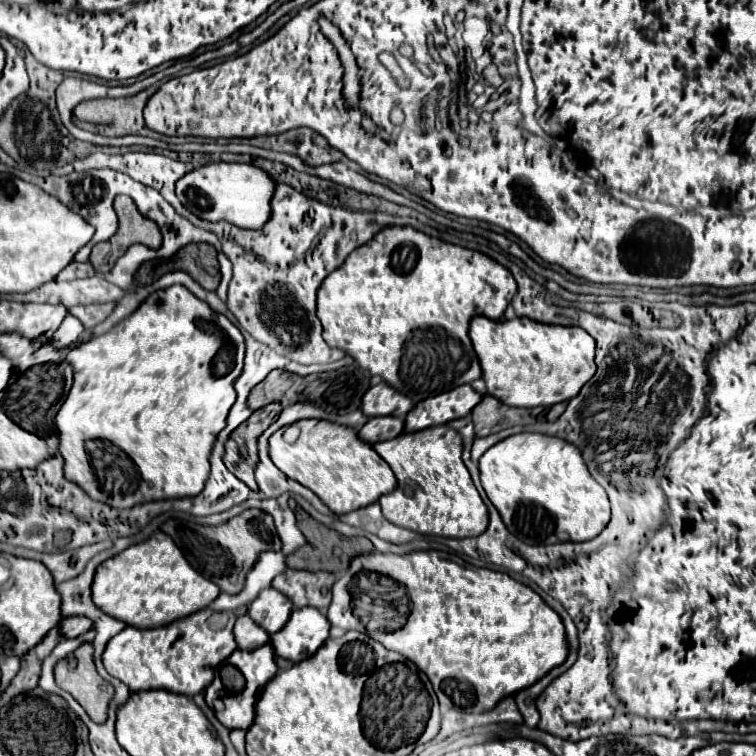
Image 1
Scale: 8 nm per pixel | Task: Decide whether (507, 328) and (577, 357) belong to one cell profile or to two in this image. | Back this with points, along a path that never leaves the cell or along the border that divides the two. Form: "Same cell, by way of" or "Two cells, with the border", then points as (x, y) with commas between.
Same cell, by way of (539, 336), (559, 360)

